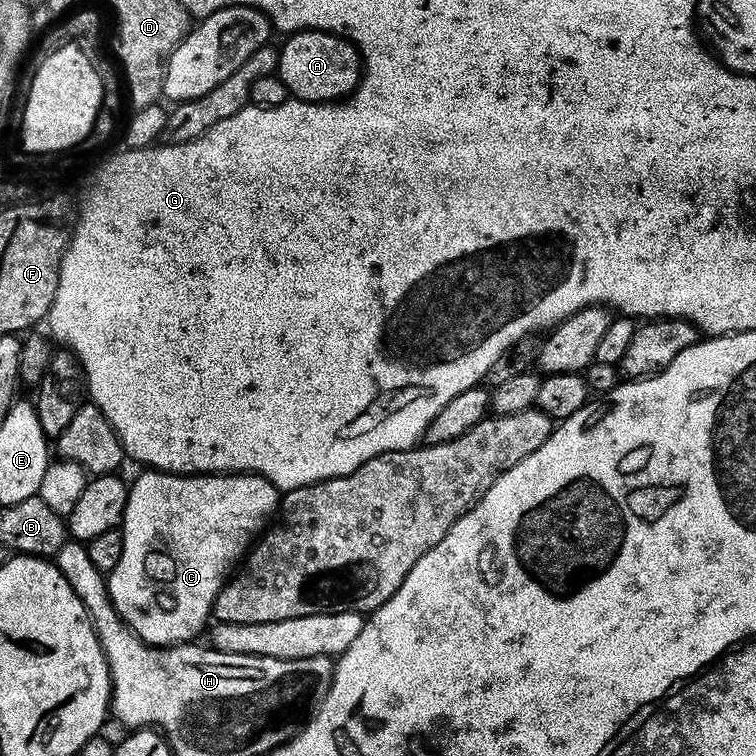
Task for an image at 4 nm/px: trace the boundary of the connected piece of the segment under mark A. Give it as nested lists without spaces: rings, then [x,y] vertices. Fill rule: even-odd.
[[[310,28],[302,32],[291,33],[284,45],[279,45],[280,66],[278,74],[282,82],[286,82],[289,93],[295,99],[305,100],[311,104],[327,104],[343,100],[352,95],[356,85],[360,83],[362,61],[360,52],[355,44],[347,36],[337,36],[334,32],[319,32],[316,28]]]

